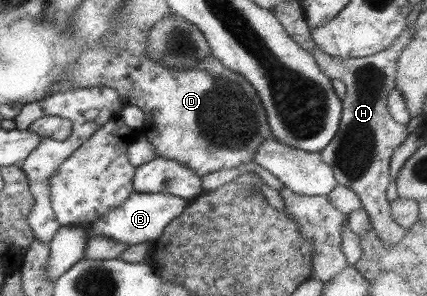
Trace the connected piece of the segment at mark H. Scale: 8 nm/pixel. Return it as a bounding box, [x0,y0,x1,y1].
[309,28,411,246]

